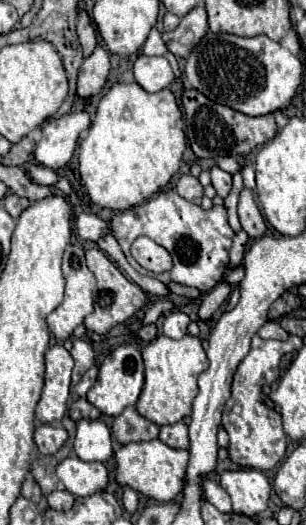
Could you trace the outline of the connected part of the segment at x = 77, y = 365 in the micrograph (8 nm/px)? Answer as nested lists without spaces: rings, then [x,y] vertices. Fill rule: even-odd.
[[[76,338],[74,346],[70,350],[72,358],[74,358],[74,370],[72,370],[72,386],[78,384],[78,380],[82,378],[82,374],[94,364],[94,350],[92,344],[84,338]]]

